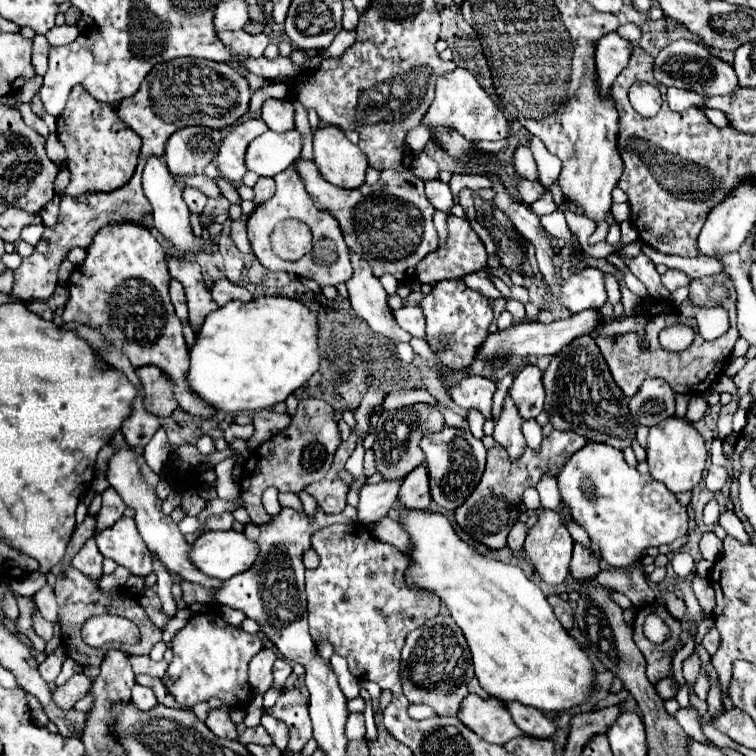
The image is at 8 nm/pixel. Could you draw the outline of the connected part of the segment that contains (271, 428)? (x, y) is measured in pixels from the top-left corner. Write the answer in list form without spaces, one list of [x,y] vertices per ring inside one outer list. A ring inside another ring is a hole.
[[[266,410],[266,412],[256,412],[252,416],[252,424],[256,428],[254,436],[248,440],[248,446],[250,448],[256,448],[260,446],[262,442],[266,442],[270,436],[274,436],[276,432],[284,430],[288,424],[290,424],[290,416],[286,414],[276,414],[272,410]]]

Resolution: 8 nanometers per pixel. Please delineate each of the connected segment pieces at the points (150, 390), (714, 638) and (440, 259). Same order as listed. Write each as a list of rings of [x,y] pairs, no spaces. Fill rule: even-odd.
[[[156,366],[138,368],[136,374],[146,392],[144,408],[158,418],[170,416],[178,408],[178,402],[174,400],[174,394],[170,388],[170,380],[166,380],[166,376]]]
[[[712,628],[712,630],[702,638],[702,642],[700,642],[711,656],[714,655],[716,648],[718,648],[718,644],[720,644],[720,640],[718,640],[718,638],[720,638],[720,634],[716,632],[716,628]]]
[[[448,216],[448,242],[438,248],[436,252],[430,252],[416,268],[416,280],[418,282],[428,282],[428,284],[436,284],[440,280],[448,280],[448,278],[462,278],[470,272],[478,272],[482,268],[486,268],[486,250],[484,244],[480,240],[480,236],[474,232],[474,228],[470,226],[468,220],[456,218],[456,216]]]

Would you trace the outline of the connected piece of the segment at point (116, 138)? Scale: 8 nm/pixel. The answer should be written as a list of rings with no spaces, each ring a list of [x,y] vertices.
[[[74,86],[64,112],[58,116],[58,138],[68,154],[68,170],[72,172],[70,184],[63,196],[82,196],[86,192],[114,192],[132,178],[142,140],[132,128],[120,122],[110,104],[94,100],[82,86]]]

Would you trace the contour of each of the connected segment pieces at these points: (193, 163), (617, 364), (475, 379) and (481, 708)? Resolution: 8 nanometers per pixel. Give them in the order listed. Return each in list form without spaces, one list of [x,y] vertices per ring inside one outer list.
[[[188,126],[168,138],[164,160],[174,176],[200,174],[220,146],[220,130]]]
[[[718,274],[718,283],[724,284],[730,292],[730,300],[726,304],[728,312],[730,312],[730,330],[726,334],[722,334],[720,338],[716,340],[704,340],[698,330],[696,330],[696,338],[692,342],[690,348],[686,348],[684,352],[666,352],[662,350],[662,346],[658,344],[658,332],[666,326],[674,326],[676,324],[676,318],[678,318],[678,312],[672,310],[670,312],[658,312],[658,310],[648,310],[650,312],[650,320],[646,324],[646,336],[644,340],[648,342],[648,348],[644,348],[642,344],[644,342],[626,342],[624,340],[624,334],[622,336],[616,336],[616,338],[598,338],[596,336],[596,342],[598,342],[598,348],[616,380],[616,384],[622,388],[622,392],[626,396],[634,396],[640,388],[640,384],[646,380],[646,378],[662,378],[664,382],[670,384],[670,388],[674,392],[682,392],[682,394],[688,394],[688,388],[692,392],[706,392],[712,382],[720,376],[722,372],[722,366],[726,366],[726,360],[736,344],[736,340],[740,338],[738,334],[738,328],[736,328],[736,290],[732,288],[732,280],[728,280],[724,274]]]
[[[440,368],[436,370],[440,382],[446,386],[448,396],[462,408],[470,410],[476,408],[484,414],[484,418],[490,418],[490,408],[492,408],[492,394],[496,390],[496,384],[488,378],[482,376],[466,376],[458,382],[450,380]]]
[[[468,694],[462,704],[456,718],[472,728],[482,740],[490,744],[506,744],[508,740],[522,736],[524,732],[512,722],[512,716],[504,708],[504,704],[496,698],[480,698],[476,694]]]

